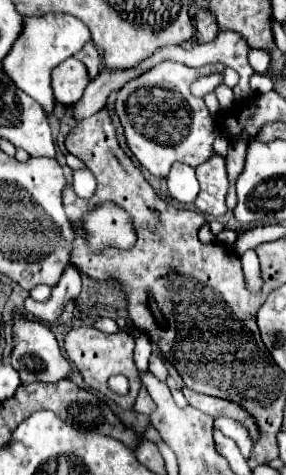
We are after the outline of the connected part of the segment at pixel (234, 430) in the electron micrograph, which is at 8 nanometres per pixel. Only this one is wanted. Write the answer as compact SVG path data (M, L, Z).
M219 417L219 419L215 419L215 429L217 429L217 431L221 431L225 437L235 439L235 443L237 443L237 445L239 445L239 449L241 449L241 453L249 459L251 449L253 449L253 441L249 439L247 429L245 429L243 425L239 425L239 423L237 423L237 421L233 421L233 419Z

